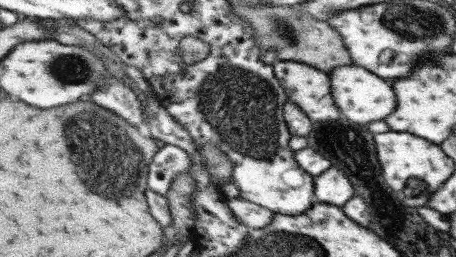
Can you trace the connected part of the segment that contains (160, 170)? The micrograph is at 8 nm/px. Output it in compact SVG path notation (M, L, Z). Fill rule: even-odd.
M165 144L155 154L150 166L149 188L166 196L179 174L189 173L193 166L187 150L177 145Z

